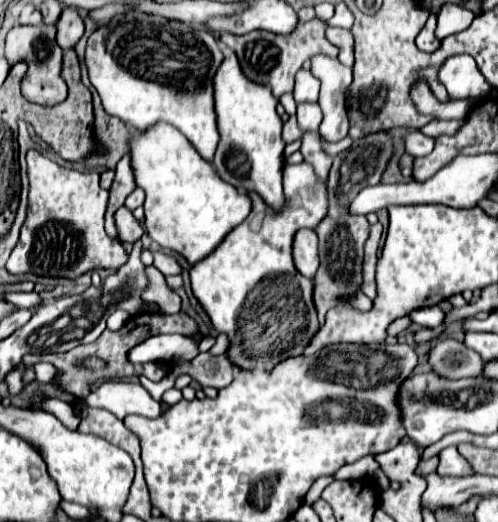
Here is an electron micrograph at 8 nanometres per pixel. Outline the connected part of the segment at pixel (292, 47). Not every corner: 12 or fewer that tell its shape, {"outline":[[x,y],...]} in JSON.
{"outline":[[318,18],[296,34],[222,34],[246,78],[276,98],[318,54],[338,58]]}

